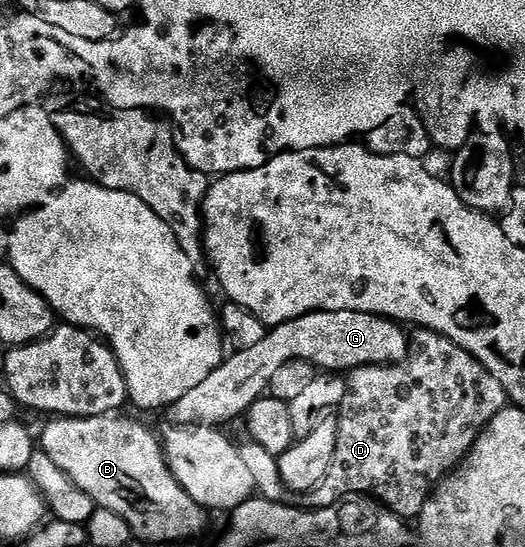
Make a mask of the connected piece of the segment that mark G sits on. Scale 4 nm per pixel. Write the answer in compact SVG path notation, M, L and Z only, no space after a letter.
M308 311L265 330L257 344L241 346L227 356L194 389L168 404L166 414L181 426L224 425L227 419L247 412L254 400L265 394L276 370L291 359L302 359L313 368L344 373L367 363L397 363L408 355L410 339L399 322L361 311Z

